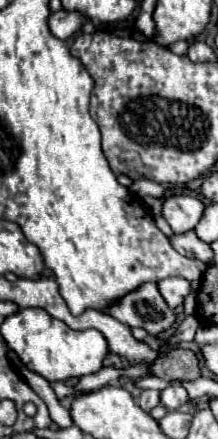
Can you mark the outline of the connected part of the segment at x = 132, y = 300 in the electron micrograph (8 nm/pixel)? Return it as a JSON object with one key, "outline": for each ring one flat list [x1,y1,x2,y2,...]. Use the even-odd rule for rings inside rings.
{"outline":[[145,283,137,291,125,295,117,305,107,309,117,321,129,327,141,327,149,335,159,337,175,323,173,309,161,299,161,293,155,283]]}

